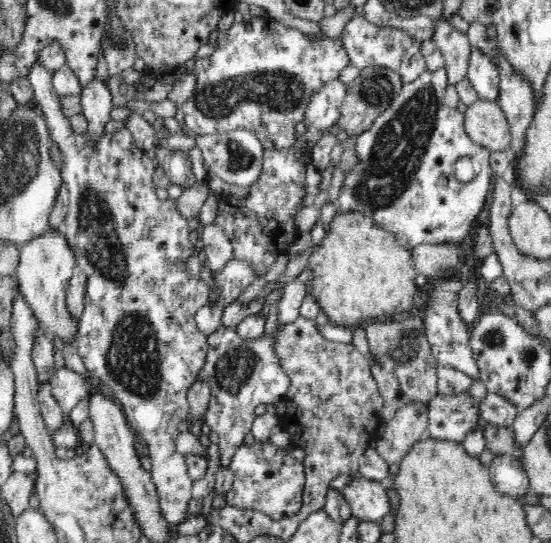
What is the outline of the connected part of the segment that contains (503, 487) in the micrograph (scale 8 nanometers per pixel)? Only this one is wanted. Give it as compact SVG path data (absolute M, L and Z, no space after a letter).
M508 454L495 456L488 470L501 493L521 499L528 492L530 482L519 459Z

